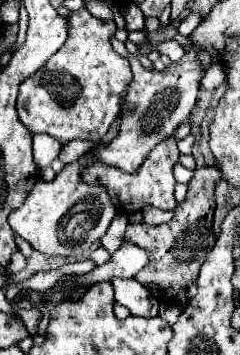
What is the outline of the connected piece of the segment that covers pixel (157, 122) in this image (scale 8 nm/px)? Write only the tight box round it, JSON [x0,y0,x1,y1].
[92,37,204,173]

